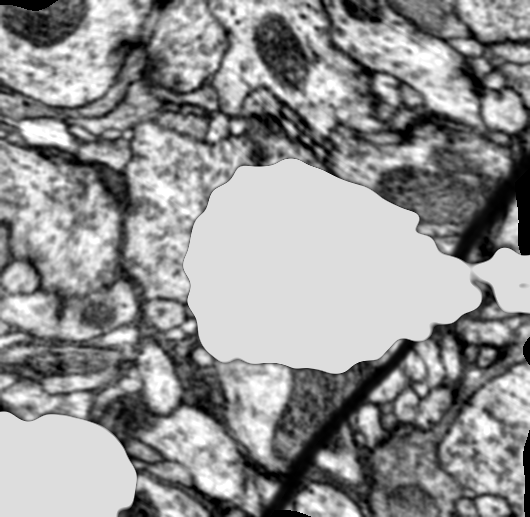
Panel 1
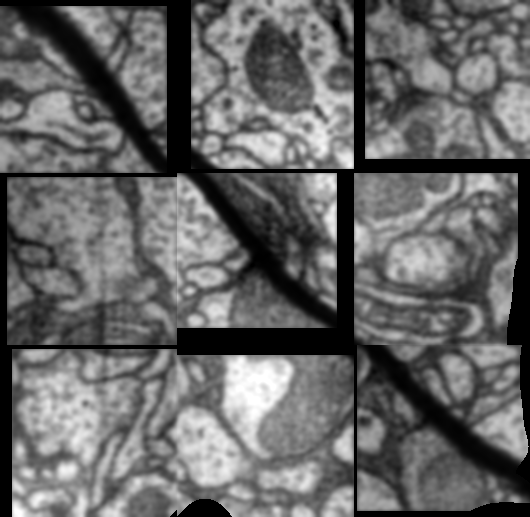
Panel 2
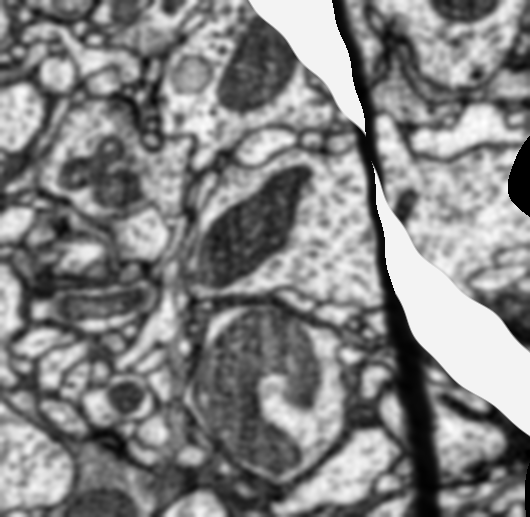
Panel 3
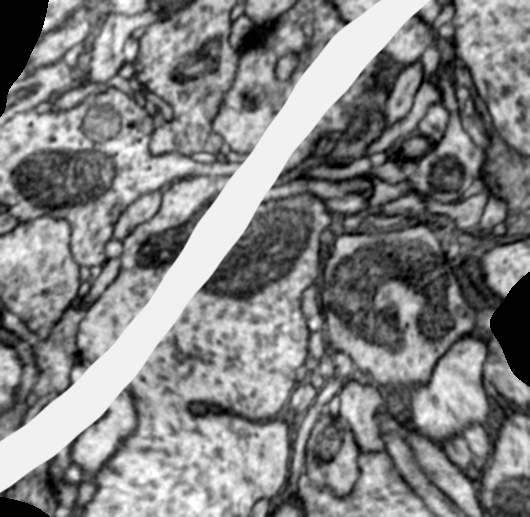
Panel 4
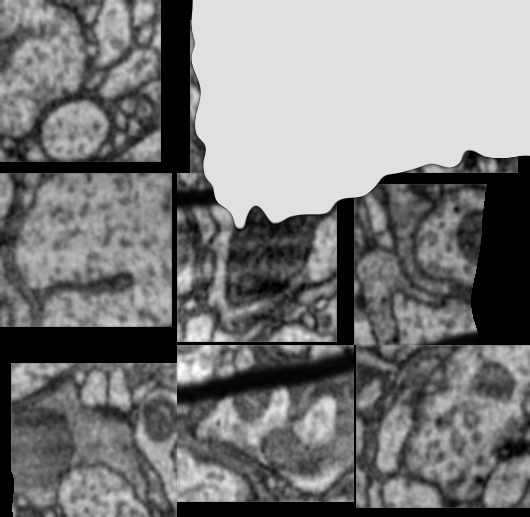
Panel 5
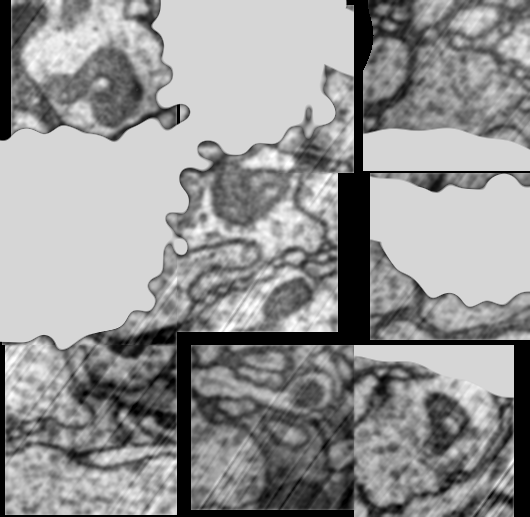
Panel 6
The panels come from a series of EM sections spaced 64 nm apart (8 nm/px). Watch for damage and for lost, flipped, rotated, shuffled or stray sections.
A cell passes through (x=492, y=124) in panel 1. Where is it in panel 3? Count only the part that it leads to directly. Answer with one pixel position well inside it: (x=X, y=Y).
(x=57, y=74)

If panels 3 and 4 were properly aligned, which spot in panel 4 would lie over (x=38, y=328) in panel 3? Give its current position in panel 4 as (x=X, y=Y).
(x=401, y=70)

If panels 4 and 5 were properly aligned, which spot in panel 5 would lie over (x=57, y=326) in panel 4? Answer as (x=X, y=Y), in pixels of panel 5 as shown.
(x=394, y=321)

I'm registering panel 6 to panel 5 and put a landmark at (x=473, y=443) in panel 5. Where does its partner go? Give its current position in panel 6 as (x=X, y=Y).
(x=389, y=437)

